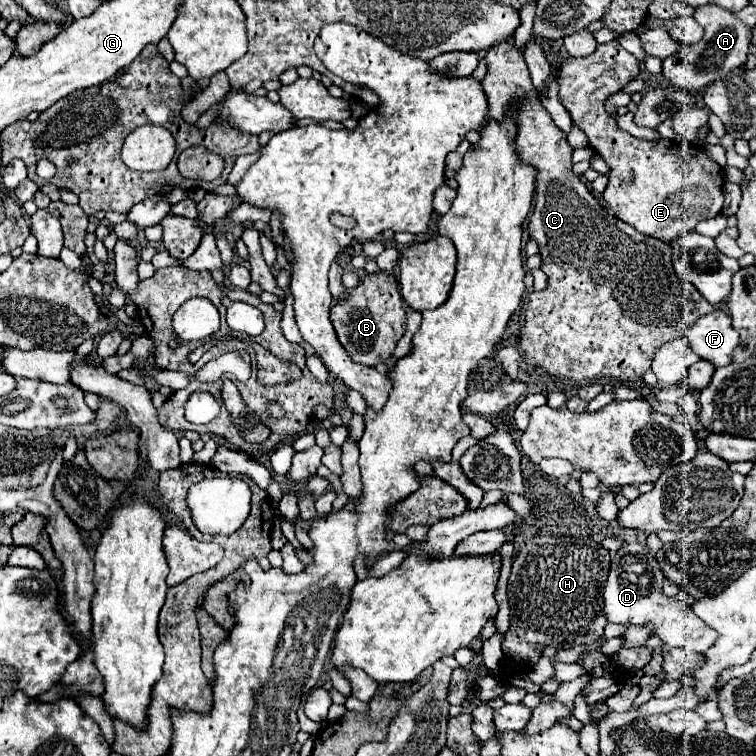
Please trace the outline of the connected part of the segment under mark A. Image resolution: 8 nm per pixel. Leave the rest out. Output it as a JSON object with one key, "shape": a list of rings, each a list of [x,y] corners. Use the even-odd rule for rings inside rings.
{"shape":[[[701,6],[695,10],[695,20],[703,24],[705,36],[693,46],[681,46],[673,56],[663,60],[663,76],[669,86],[683,88],[687,92],[703,92],[709,84],[729,76],[735,68],[745,64],[751,30],[745,28],[731,12],[717,6]]]}

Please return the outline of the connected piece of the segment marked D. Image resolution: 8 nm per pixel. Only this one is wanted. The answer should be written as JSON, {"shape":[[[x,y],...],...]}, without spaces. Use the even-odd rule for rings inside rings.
{"shape":[[[639,542],[623,544],[611,558],[611,572],[603,590],[605,614],[609,622],[615,624],[653,624],[655,636],[665,642],[666,648],[687,648],[695,652],[705,652],[717,638],[717,632],[709,628],[691,608],[663,594],[663,570],[655,560],[655,554]]]}

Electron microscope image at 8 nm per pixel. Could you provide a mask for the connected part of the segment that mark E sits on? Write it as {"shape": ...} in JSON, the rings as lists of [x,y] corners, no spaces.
{"shape":[[[617,40],[599,44],[591,56],[569,58],[567,62],[563,62],[561,72],[559,72],[559,98],[563,106],[569,110],[573,122],[587,134],[589,144],[593,144],[593,150],[611,166],[611,172],[607,174],[609,184],[603,192],[603,198],[609,210],[613,210],[613,214],[619,220],[631,224],[637,232],[645,236],[653,236],[663,242],[673,242],[677,240],[677,236],[693,230],[697,222],[709,220],[721,214],[723,200],[725,200],[723,174],[721,174],[721,166],[709,160],[701,146],[697,148],[695,144],[685,144],[677,140],[659,140],[659,142],[639,140],[617,126],[615,118],[611,118],[605,112],[605,94],[619,92],[619,88],[625,86],[629,80],[633,80],[637,74],[639,74],[637,58],[625,48],[621,48]]]}

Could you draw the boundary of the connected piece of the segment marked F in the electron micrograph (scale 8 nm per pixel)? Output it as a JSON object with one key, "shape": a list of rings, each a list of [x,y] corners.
{"shape":[[[715,310],[707,316],[701,316],[687,336],[693,344],[693,352],[699,358],[711,362],[715,368],[733,362],[733,352],[739,344],[739,336],[731,326],[727,312]]]}

